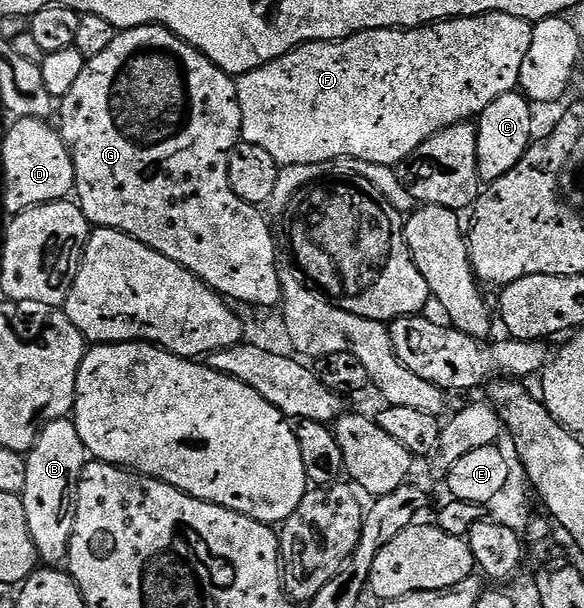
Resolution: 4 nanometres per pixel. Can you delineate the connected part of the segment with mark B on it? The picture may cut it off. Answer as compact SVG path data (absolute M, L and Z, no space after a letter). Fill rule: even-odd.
M59 418L44 425L35 446L26 457L26 488L22 495L26 524L30 524L30 534L39 561L44 564L60 564L68 556L68 545L76 519L76 489L90 455L86 444L82 444L82 436L78 436L75 421Z

